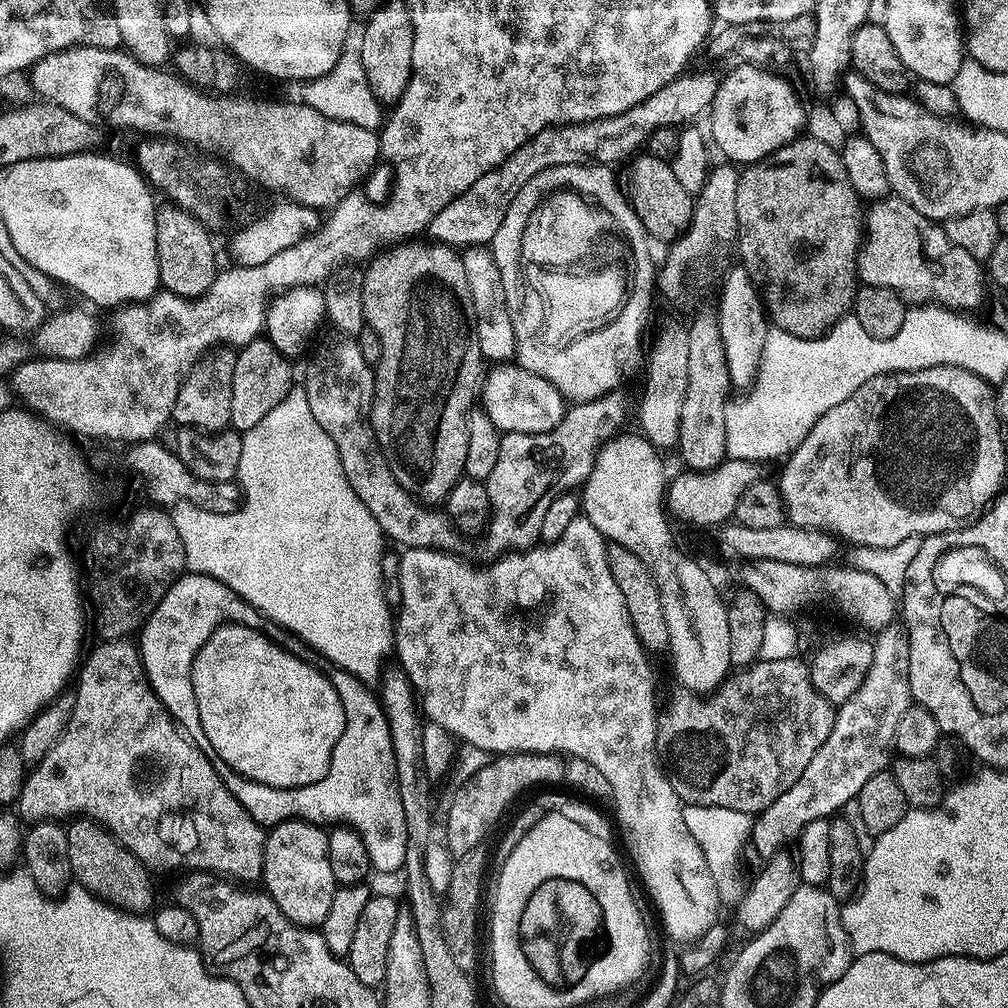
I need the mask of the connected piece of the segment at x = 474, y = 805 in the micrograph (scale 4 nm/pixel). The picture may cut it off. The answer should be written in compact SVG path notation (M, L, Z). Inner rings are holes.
M514 752L500 754L489 764L484 764L476 772L472 784L464 784L452 796L448 804L448 821L444 832L448 835L446 847L453 857L466 854L485 842L484 835L491 830L492 824L500 820L500 815L512 804L515 796L523 794L535 784L560 784L564 779L565 761L556 754L537 754L535 752Z

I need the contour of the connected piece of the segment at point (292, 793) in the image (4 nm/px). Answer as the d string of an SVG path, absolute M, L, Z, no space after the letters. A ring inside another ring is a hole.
M333 667L331 671L327 673L328 681L334 690L338 690L338 698L346 714L346 726L342 738L338 738L338 746L334 746L330 766L318 782L301 788L275 788L238 774L228 764L219 765L220 777L234 798L242 802L246 814L250 814L261 828L271 830L283 820L309 820L321 826L355 827L363 834L373 869L377 873L399 873L406 862L408 843L387 715L377 693L372 693L369 685L341 668Z

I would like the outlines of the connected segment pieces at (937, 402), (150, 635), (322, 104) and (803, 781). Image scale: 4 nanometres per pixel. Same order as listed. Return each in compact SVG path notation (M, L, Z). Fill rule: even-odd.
M944 366L914 372L888 372L885 376L870 378L870 382L858 386L858 390L854 390L846 402L840 402L834 406L834 410L822 414L822 418L814 422L810 434L806 434L803 442L783 461L785 464L780 472L778 487L787 523L793 528L812 528L814 531L825 532L837 541L845 540L848 546L872 548L907 544L915 537L912 536L915 532L920 538L933 536L936 532L955 532L975 520L1002 487L1004 440L1000 437L1000 431L1002 425L996 414L993 389L985 381L961 368Z
M188 572L179 576L174 586L166 590L166 598L162 598L154 614L150 614L138 632L140 657L154 694L164 703L164 709L172 715L173 721L192 738L200 738L204 734L198 702L195 701L192 667L196 655L216 628L223 624L245 624L264 630L269 627L270 621L258 609L250 606L250 602L234 594L234 590L214 577Z
M354 18L346 34L346 42L343 43L343 52L339 55L338 62L333 70L318 77L318 79L305 81L301 85L301 103L310 106L311 109L324 114L326 118L334 121L350 122L352 125L363 128L377 129L384 120L382 104L377 99L369 86L366 78L366 70L362 67L361 50L364 23L361 19Z
M891 626L875 633L872 644L872 661L870 670L862 682L862 686L852 695L845 704L836 708L834 726L830 730L830 738L822 742L818 754L810 758L810 766L802 770L802 778L782 794L766 810L755 817L750 837L750 848L753 848L762 858L776 855L785 846L791 845L799 837L806 825L815 820L832 818L837 815L850 801L854 800L866 786L869 778L874 774L885 771L890 764L890 755L893 751L892 739L894 730L898 730L898 722L902 714L906 714L908 708L913 707L914 701L910 694L910 646L908 645L908 633L903 627Z

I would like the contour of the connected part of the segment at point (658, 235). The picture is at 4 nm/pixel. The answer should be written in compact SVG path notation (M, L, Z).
M640 154L631 161L631 164L632 169L628 172L628 188L626 184L626 197L631 211L636 211L641 226L654 239L664 240L663 242L677 240L692 220L693 193L687 192L678 183L678 178L674 175L671 163L667 160Z

